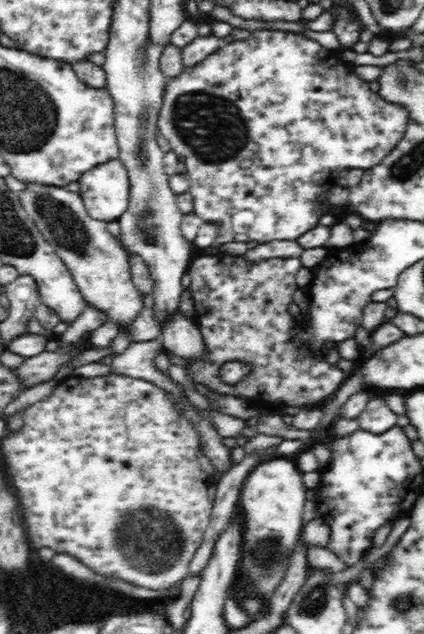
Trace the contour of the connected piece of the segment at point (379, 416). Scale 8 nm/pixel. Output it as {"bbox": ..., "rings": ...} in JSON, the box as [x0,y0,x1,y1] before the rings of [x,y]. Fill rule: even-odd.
{"bbox":[358,394,397,434],"rings":[[[374,394],[358,416],[358,421],[361,430],[381,434],[397,424],[397,414],[387,406],[384,394]]]}

